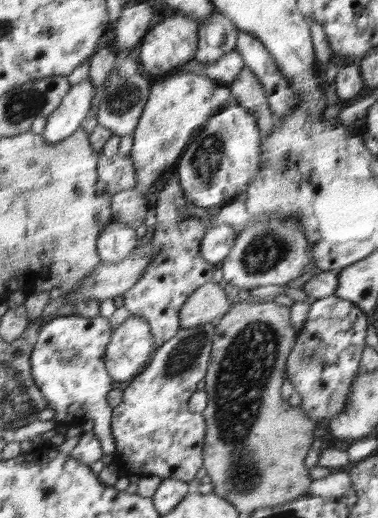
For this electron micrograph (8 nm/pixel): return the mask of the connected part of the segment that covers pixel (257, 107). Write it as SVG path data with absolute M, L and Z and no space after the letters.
M243 67L237 80L234 80L230 87L236 97L236 103L246 107L247 111L253 112L256 117L259 116L259 121L271 115L265 89L249 67Z

